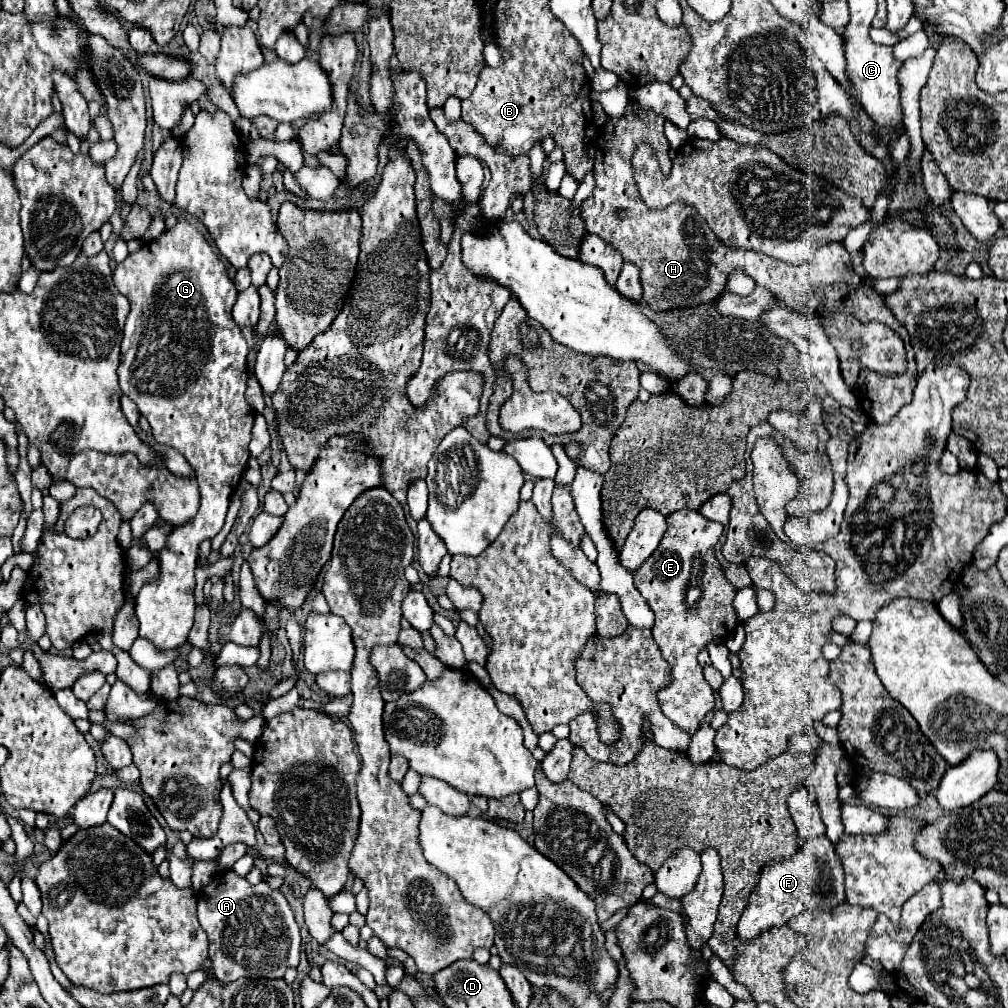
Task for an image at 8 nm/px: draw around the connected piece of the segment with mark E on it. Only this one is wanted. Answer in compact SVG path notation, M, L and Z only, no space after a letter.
M682 509L678 513L668 515L666 523L668 523L668 529L666 529L658 549L634 573L634 585L656 615L652 635L662 651L662 657L672 667L672 683L666 689L658 691L658 703L662 707L662 713L670 721L674 721L674 725L678 725L686 733L694 735L694 731L700 727L704 715L714 707L714 693L712 693L710 685L704 681L702 667L698 665L696 655L704 649L706 643L710 643L712 639L726 639L728 633L732 633L738 627L736 611L732 607L736 589L730 589L730 583L722 577L722 569L714 557L714 545L718 543L722 529L724 529L720 523L706 521L706 517L702 517L698 511L690 511L690 509Z

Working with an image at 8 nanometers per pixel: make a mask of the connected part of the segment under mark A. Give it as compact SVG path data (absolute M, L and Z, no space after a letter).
M234 871L220 873L198 895L198 919L208 935L212 961L210 973L222 985L240 977L284 977L288 967L298 967L300 931L294 913L278 889L270 889L264 881L250 885Z

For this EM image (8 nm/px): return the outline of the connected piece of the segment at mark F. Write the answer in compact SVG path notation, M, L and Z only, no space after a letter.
M826 835L804 843L792 859L782 863L770 863L768 869L760 873L758 887L750 895L750 903L742 913L738 923L738 937L742 941L758 937L758 933L786 925L794 915L808 909L830 909L844 903L844 871L838 855L834 853L834 845Z

